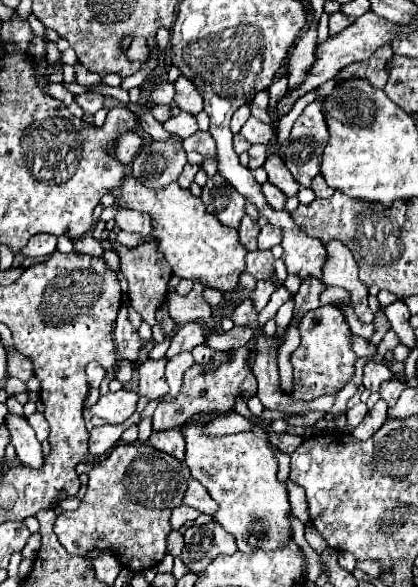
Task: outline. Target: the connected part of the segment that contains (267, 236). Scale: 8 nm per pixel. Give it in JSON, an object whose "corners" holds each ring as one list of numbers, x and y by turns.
{"corners":[[265,225,259,233,259,247,261,249,271,249,281,243,281,229,273,225]]}

